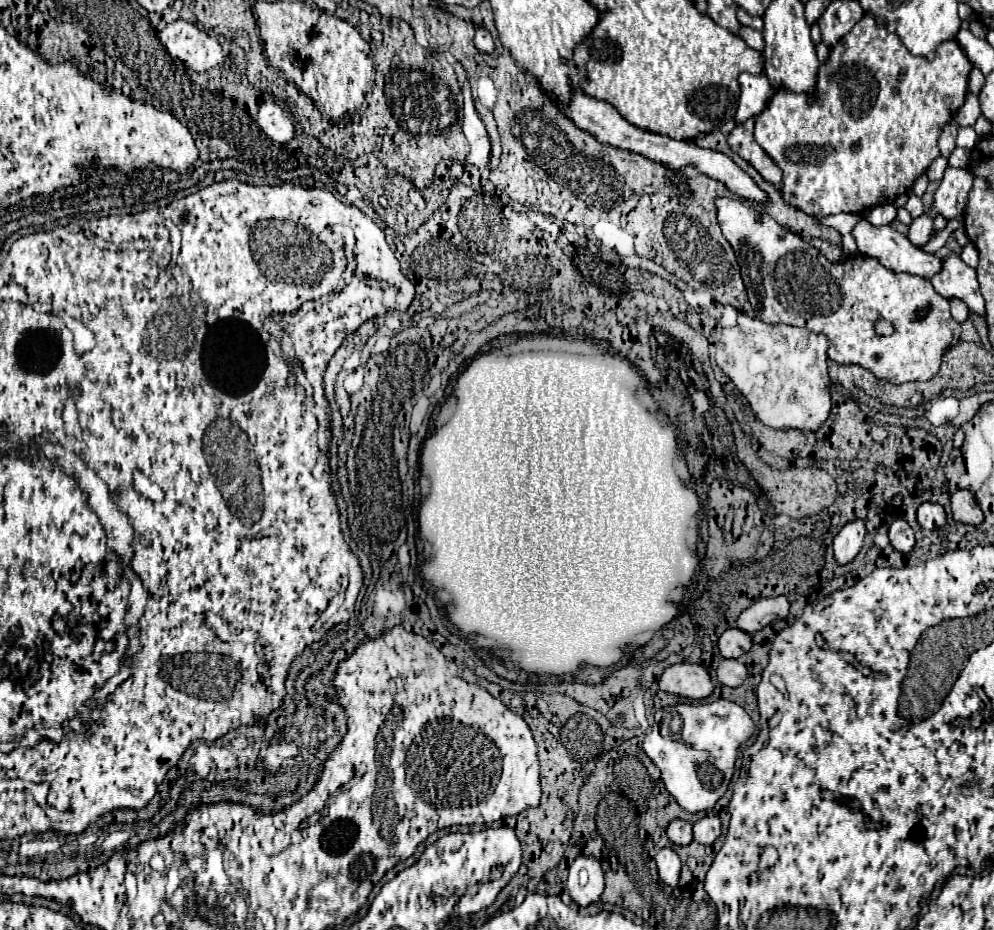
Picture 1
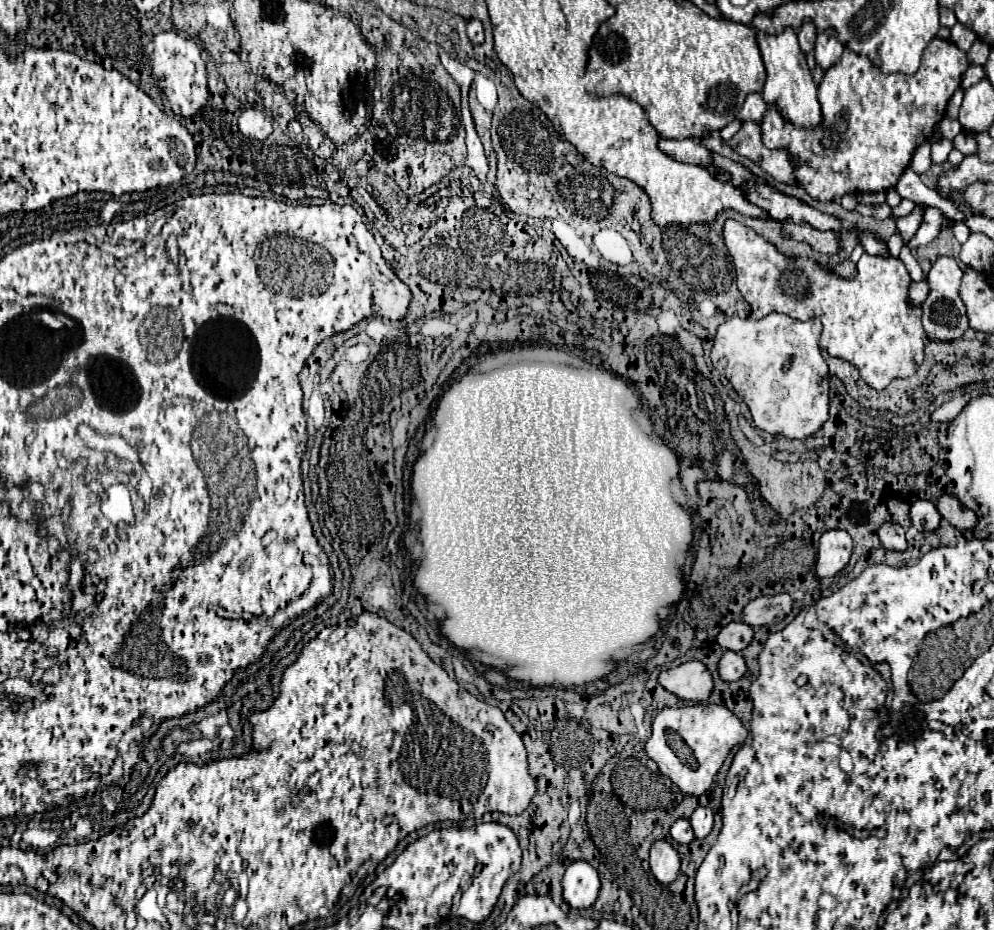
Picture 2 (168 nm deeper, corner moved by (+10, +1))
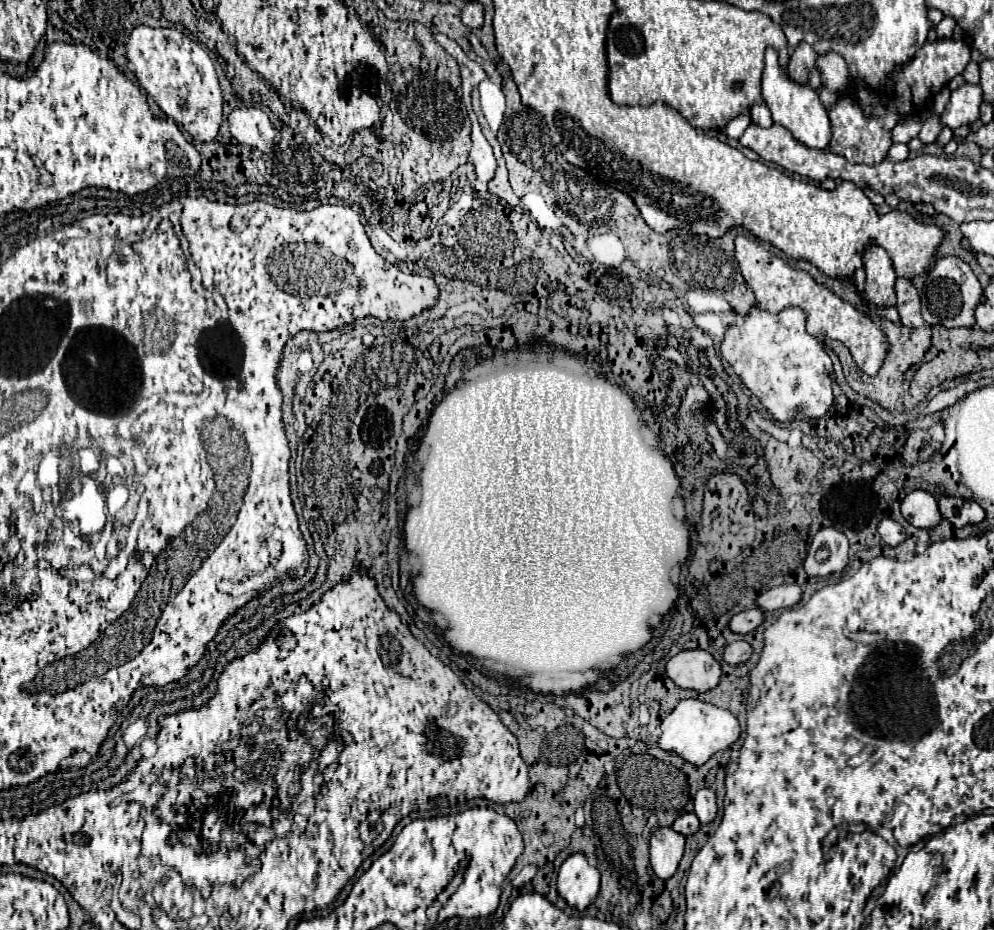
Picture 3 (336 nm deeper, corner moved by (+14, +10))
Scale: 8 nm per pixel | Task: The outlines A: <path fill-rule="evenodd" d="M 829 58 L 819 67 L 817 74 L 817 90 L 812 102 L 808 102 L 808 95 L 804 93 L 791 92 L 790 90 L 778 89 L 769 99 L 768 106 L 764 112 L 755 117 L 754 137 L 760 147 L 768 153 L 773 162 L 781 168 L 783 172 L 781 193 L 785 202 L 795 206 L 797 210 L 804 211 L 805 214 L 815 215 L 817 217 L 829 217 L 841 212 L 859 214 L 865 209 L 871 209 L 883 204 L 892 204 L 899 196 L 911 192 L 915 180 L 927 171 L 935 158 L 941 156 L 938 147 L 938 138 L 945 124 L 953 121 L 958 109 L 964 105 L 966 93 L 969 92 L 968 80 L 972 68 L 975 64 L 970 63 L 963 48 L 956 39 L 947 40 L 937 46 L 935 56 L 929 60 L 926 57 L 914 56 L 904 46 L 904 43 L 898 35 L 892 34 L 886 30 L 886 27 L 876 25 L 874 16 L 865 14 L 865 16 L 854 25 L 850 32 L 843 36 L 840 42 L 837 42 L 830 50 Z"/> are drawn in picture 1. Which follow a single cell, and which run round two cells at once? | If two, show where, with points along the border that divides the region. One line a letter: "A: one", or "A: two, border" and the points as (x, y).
A: one

